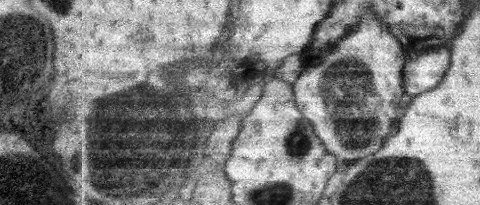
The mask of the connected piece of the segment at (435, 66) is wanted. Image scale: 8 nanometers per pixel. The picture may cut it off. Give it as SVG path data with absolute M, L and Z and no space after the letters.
M450 45L432 47L406 57L404 68L405 91L417 96L440 85L450 69Z

